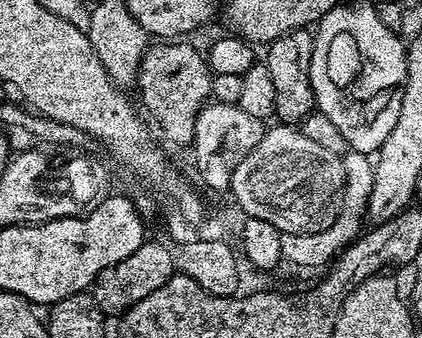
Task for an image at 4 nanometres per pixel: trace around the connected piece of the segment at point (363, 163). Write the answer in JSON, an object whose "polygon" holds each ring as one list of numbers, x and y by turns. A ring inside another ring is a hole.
{"polygon":[[349,150,343,153,342,159,346,173,346,199,339,205,335,222,326,230,315,232,314,234,302,234,301,236,281,235,280,237,284,260,287,263,292,263,296,268,318,268,322,264,331,265,336,257,357,236,361,235,360,216,362,220,368,206,368,199,372,193,374,164,367,152,353,152]]}

